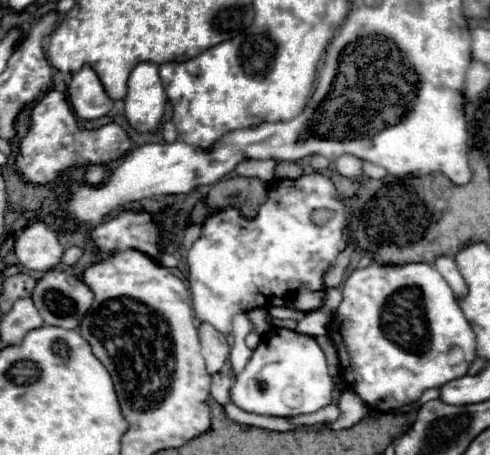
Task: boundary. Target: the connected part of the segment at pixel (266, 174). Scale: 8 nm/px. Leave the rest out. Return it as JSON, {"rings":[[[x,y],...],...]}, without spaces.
{"rings":[[[267,159],[267,161],[243,161],[243,163],[237,165],[237,175],[259,177],[263,181],[269,181],[269,179],[273,179],[275,165],[277,165],[275,159]]]}

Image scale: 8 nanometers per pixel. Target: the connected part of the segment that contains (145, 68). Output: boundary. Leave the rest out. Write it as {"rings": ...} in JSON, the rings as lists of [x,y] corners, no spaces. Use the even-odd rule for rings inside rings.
{"rings":[[[139,63],[129,77],[125,117],[135,131],[153,131],[165,113],[165,89],[159,79],[159,65]]]}

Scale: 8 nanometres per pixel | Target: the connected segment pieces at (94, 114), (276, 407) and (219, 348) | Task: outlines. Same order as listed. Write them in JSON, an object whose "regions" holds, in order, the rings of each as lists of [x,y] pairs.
{"regions":[[[[83,67],[81,71],[73,73],[69,101],[81,119],[99,119],[113,107],[113,99],[107,95],[103,83],[91,67]]],[[[274,328],[261,335],[251,361],[239,375],[239,381],[231,387],[231,399],[237,407],[249,413],[287,417],[315,413],[331,405],[333,387],[335,383],[327,373],[325,355],[315,339],[297,331]]],[[[201,323],[199,325],[199,341],[201,341],[201,353],[207,363],[207,371],[211,375],[219,373],[223,363],[229,357],[229,345],[227,345],[225,335],[221,335],[213,325]]]]}

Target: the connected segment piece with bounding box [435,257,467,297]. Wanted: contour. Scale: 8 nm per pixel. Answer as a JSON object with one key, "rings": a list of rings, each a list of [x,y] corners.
{"rings":[[[437,257],[435,259],[435,269],[443,275],[443,279],[449,283],[449,287],[453,289],[455,295],[465,295],[467,287],[465,287],[465,281],[461,279],[459,271],[457,271],[457,265],[451,257]]]}

